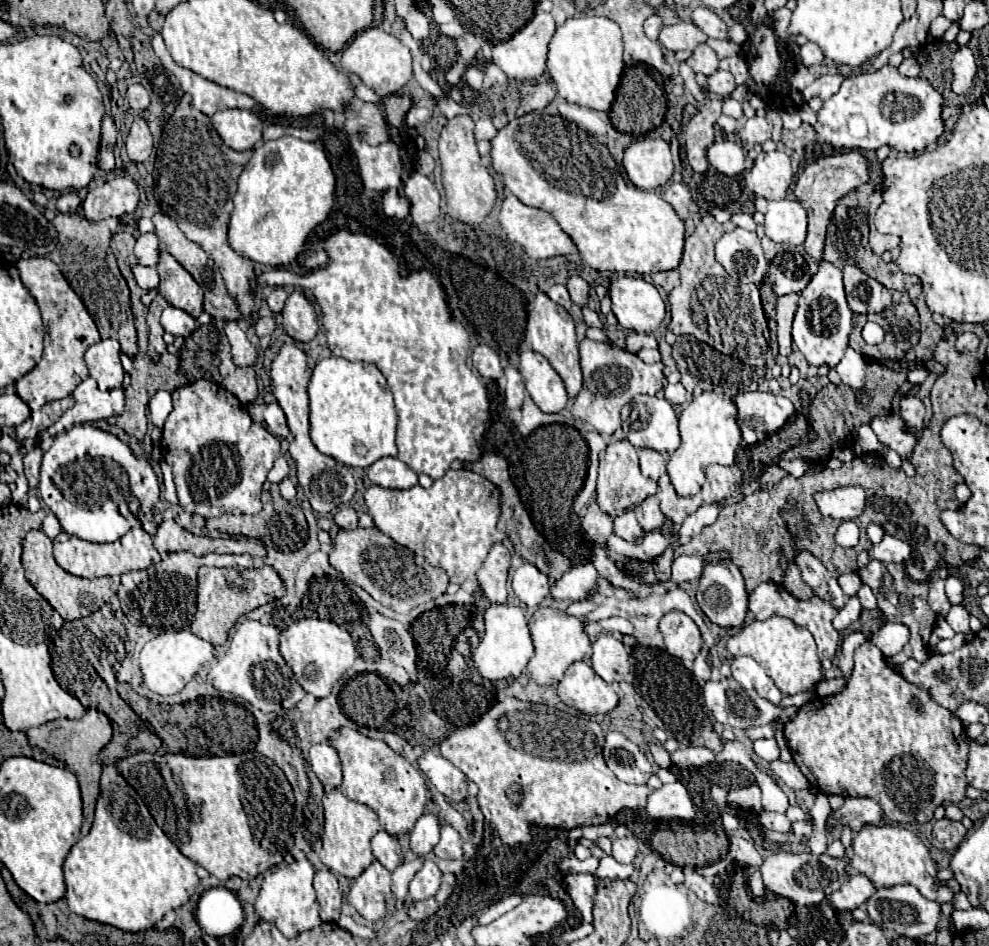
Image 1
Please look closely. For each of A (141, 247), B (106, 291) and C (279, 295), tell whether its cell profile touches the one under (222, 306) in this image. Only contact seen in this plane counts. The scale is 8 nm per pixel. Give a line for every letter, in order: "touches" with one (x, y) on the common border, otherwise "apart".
A: touches (157, 240)
B: apart
C: apart

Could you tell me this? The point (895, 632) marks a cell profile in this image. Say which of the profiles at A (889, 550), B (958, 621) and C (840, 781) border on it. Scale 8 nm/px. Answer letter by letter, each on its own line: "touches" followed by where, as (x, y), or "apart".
A: apart
B: apart
C: touches (877, 647)

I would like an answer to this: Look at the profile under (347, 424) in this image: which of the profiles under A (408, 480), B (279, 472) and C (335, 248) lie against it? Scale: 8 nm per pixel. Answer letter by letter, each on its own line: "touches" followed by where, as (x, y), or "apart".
A: touches (379, 459)
B: apart
C: touches (388, 387)

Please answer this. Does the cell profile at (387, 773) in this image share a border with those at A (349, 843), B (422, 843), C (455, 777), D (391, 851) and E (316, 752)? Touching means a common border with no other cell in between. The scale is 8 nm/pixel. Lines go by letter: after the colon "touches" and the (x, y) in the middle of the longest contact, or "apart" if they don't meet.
A: touches (364, 805)
B: touches (415, 823)
C: touches (422, 774)
D: touches (390, 833)
E: touches (339, 760)

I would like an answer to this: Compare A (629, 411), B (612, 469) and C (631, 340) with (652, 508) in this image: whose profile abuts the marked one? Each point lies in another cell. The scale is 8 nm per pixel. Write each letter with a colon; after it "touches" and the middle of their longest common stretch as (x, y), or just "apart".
A: apart
B: touches (642, 500)
C: apart

